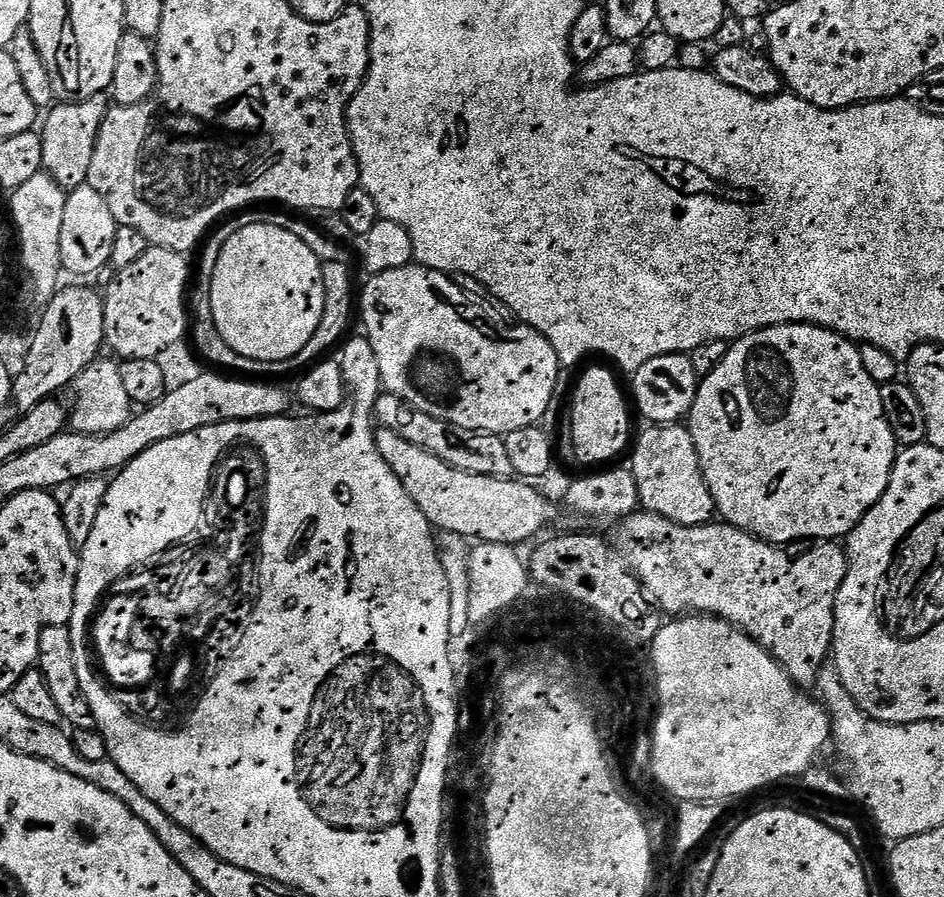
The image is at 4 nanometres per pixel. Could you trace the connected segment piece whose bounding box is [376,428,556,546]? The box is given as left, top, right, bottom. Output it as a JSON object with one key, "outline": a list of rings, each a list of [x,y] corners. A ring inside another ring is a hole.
{"outline":[[[380,428],[376,432],[376,445],[386,458],[390,470],[400,481],[404,483],[404,488],[414,498],[418,510],[426,514],[428,521],[432,523],[433,529],[439,531],[453,531],[460,534],[472,542],[483,542],[486,544],[510,544],[520,546],[523,540],[528,540],[531,536],[539,537],[544,527],[556,516],[556,508],[536,489],[531,483],[520,478],[509,478],[506,476],[483,476],[482,474],[470,474],[466,470],[458,470],[442,458],[406,442],[406,438],[398,438],[394,430]]]}

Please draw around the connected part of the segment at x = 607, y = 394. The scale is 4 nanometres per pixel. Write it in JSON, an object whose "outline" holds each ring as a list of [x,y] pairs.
{"outline":[[[611,367],[608,368],[586,369],[576,384],[576,393],[572,396],[572,448],[582,463],[596,464],[592,466],[607,465],[612,462],[607,460],[614,459],[630,444],[630,436],[628,440],[630,404],[626,399],[625,389],[623,392],[619,382],[616,381],[617,373]]]}

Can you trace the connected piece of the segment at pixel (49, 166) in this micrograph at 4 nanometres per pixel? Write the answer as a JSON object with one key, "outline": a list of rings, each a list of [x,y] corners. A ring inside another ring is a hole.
{"outline":[[[107,95],[91,96],[85,100],[76,98],[72,104],[57,103],[47,109],[44,128],[39,129],[42,138],[43,171],[54,178],[66,190],[80,188],[87,184],[90,174],[90,162],[94,159],[94,150],[98,142],[98,130],[102,130],[102,122],[110,107]]]}

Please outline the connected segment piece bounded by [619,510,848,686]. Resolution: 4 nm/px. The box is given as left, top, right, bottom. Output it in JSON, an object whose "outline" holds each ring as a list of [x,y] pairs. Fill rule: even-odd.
{"outline":[[[637,510],[624,517],[619,528],[624,539],[622,548],[633,571],[649,597],[665,613],[703,614],[727,620],[771,652],[797,685],[815,685],[820,668],[834,648],[836,599],[848,573],[848,553],[841,545],[839,548],[839,543],[824,542],[805,556],[792,557],[784,553],[787,551],[783,547],[760,540],[727,522],[682,526],[647,510]]]}

